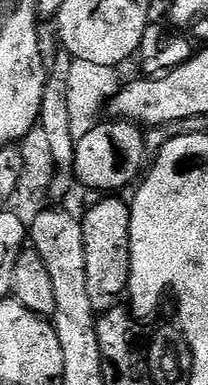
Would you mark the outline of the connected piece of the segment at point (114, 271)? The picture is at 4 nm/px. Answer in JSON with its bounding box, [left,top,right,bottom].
[84,196,132,312]

